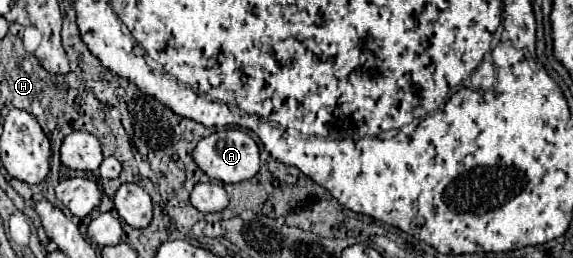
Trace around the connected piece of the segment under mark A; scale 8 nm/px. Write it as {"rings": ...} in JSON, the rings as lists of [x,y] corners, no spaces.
{"rings":[[[224,129],[216,131],[208,137],[204,137],[196,149],[192,151],[192,157],[196,165],[210,177],[222,183],[240,183],[252,179],[260,169],[260,157],[258,157],[258,145],[256,141],[242,129]]]}

